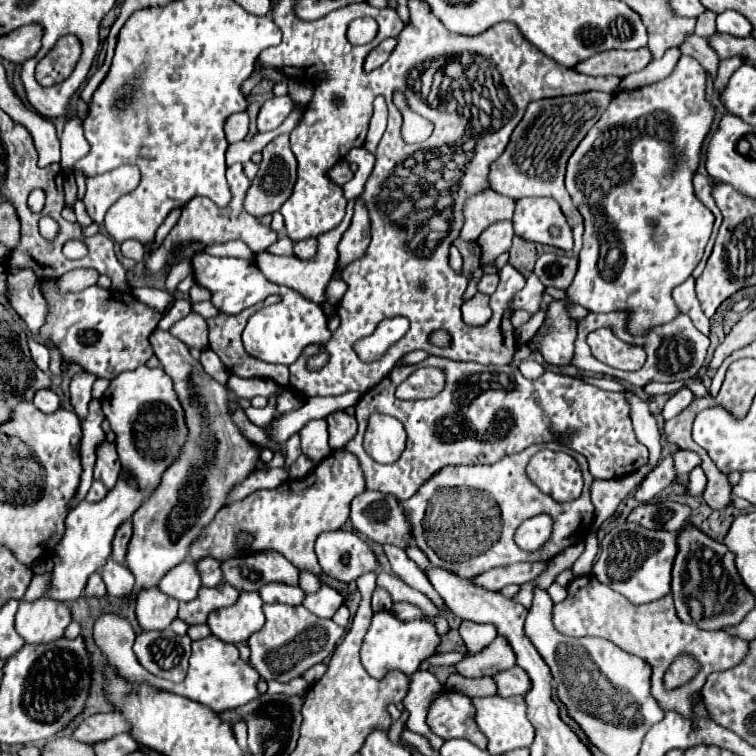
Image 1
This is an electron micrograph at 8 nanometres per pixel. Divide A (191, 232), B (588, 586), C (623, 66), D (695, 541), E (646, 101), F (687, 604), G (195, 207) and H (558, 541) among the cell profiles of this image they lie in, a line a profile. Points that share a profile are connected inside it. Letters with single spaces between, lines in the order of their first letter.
A G
B
C
D F
E
H

